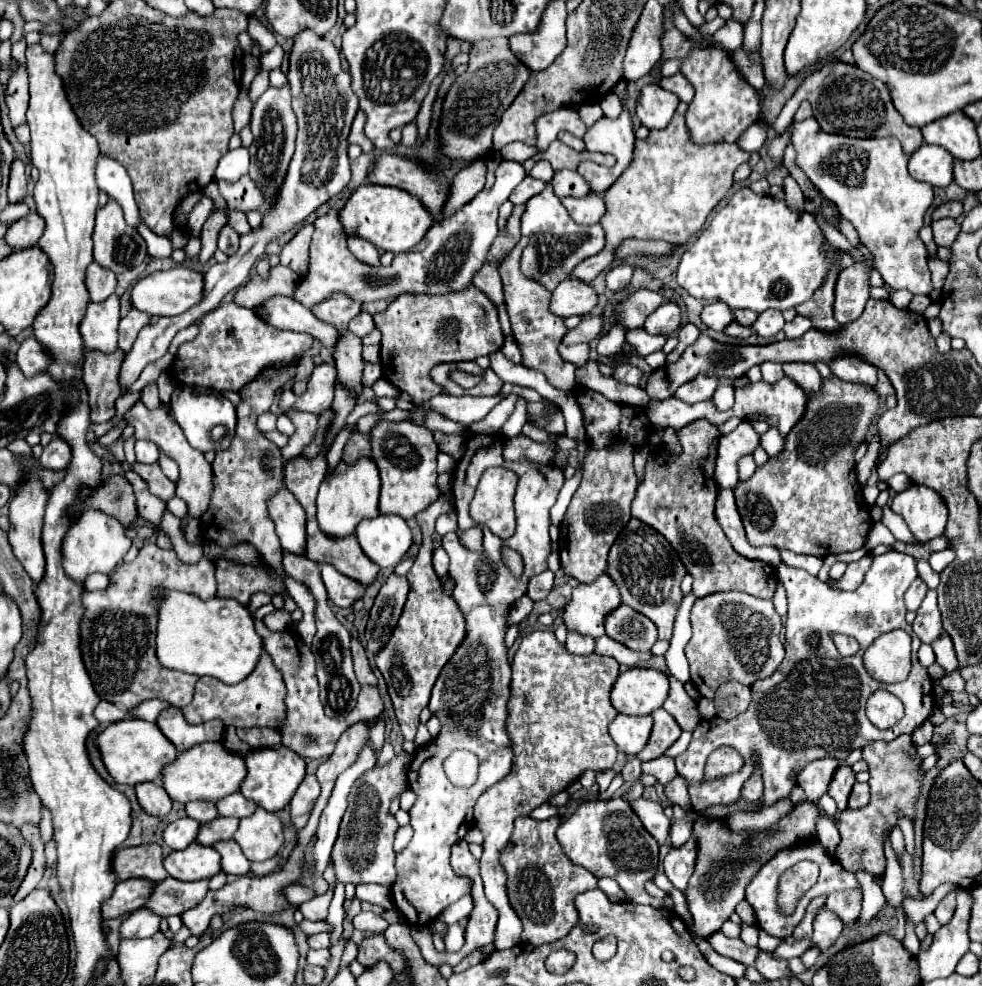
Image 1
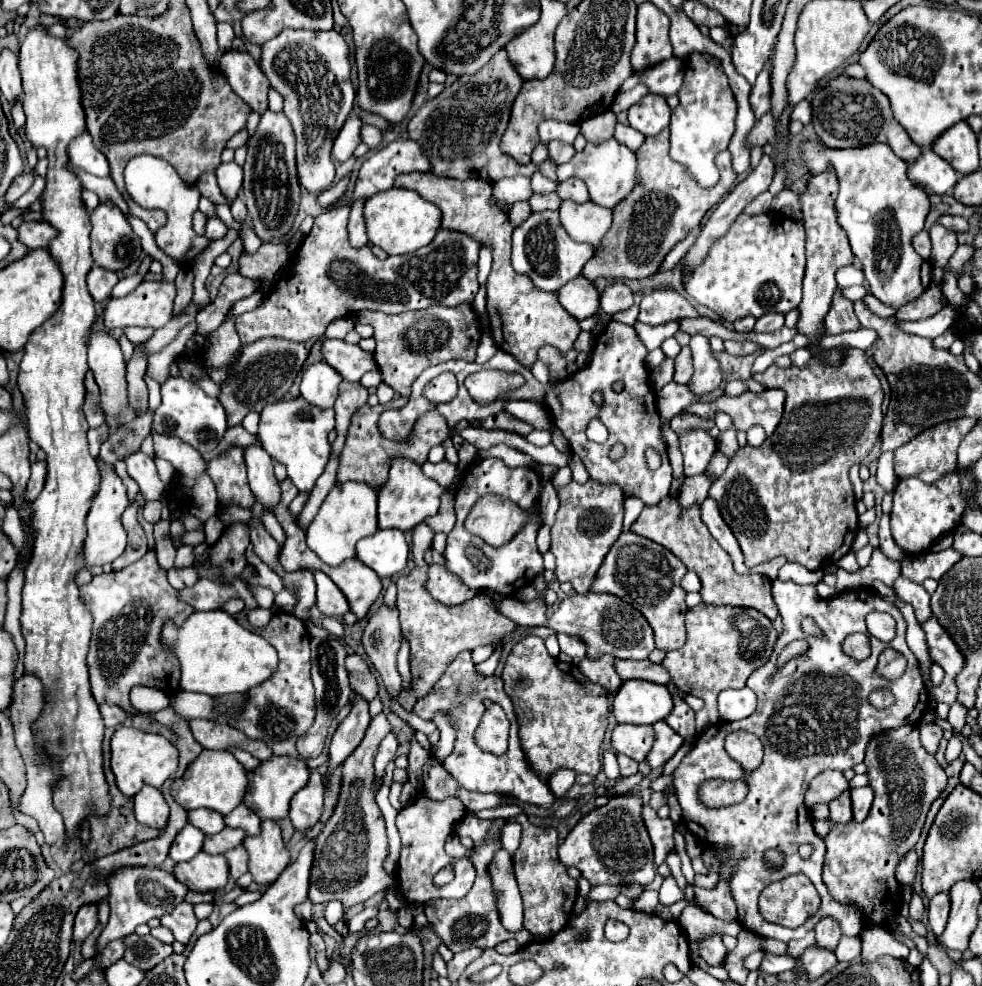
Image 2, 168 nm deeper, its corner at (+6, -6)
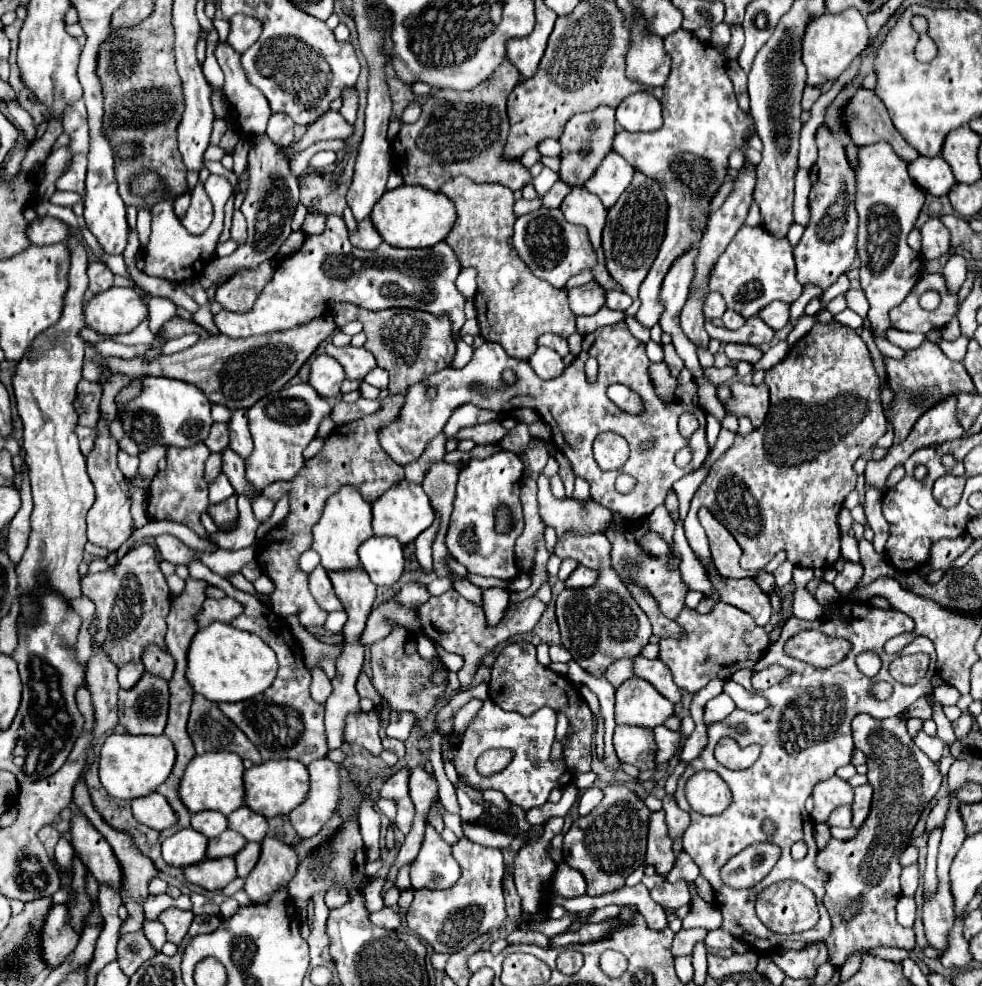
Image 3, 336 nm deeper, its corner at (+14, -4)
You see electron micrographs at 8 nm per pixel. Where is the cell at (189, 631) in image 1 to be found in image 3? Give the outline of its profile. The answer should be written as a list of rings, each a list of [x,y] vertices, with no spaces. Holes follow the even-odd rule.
[[[211,622],[199,628],[189,644],[185,678],[195,694],[211,702],[239,702],[265,692],[277,674],[275,652],[251,632],[243,632],[225,622]]]

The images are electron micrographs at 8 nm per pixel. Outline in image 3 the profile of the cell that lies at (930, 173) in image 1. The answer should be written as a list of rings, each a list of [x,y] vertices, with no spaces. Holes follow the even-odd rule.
[[[919,156],[909,162],[909,176],[933,196],[945,196],[955,184],[951,166],[941,156]]]

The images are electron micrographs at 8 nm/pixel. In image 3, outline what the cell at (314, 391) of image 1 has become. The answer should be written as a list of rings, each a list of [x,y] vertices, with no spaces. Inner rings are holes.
[[[319,354],[313,362],[311,362],[311,370],[309,370],[309,380],[307,384],[313,386],[313,390],[317,390],[317,394],[321,394],[321,398],[337,398],[339,386],[345,378],[343,366],[327,356],[327,354]]]

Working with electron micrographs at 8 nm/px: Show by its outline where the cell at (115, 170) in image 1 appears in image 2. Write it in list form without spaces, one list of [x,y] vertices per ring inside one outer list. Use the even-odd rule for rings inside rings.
[[[83,132],[71,144],[67,146],[69,152],[69,162],[77,168],[83,168],[95,176],[109,176],[109,164],[105,154],[93,144],[93,138],[89,132]]]

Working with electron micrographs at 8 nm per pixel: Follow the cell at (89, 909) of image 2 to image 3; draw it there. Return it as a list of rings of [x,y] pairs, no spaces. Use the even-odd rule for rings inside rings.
[[[67,904],[51,908],[43,926],[43,958],[49,966],[59,966],[77,946],[79,932],[69,922]]]

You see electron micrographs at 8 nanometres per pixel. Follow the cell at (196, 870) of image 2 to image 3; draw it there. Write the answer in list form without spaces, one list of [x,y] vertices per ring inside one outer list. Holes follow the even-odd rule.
[[[207,858],[197,866],[183,868],[185,880],[201,886],[205,890],[223,890],[237,874],[235,874],[235,860],[233,858]]]

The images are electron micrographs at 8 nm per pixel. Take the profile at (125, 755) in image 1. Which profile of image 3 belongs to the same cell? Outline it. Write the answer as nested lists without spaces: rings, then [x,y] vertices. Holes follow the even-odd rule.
[[[111,734],[107,736],[99,756],[99,778],[105,790],[115,798],[139,798],[155,792],[155,788],[167,780],[175,762],[175,748],[171,740],[161,736],[133,736]]]

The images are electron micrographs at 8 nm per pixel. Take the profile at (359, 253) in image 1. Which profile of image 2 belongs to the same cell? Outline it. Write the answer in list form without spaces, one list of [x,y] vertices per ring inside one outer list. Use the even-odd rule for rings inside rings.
[[[365,198],[353,202],[351,214],[349,214],[349,242],[355,248],[363,248],[367,244],[367,230],[365,230],[365,218],[363,218],[363,204]]]

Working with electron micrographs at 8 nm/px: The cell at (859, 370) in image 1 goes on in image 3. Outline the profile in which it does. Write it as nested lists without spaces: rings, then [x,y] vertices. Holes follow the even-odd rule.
[[[825,126],[817,128],[819,158],[811,168],[811,194],[809,194],[809,224],[803,238],[793,248],[797,264],[797,280],[807,286],[813,284],[827,290],[839,274],[847,272],[855,260],[855,238],[857,238],[857,212],[855,212],[855,176],[853,168],[845,158],[843,146],[827,132]]]

